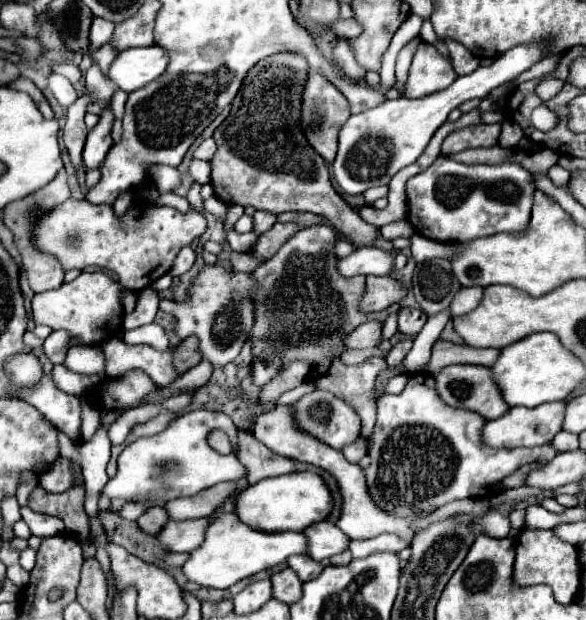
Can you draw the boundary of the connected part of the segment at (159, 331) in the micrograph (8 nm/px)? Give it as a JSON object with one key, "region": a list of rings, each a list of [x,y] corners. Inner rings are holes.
{"region":[[[157,323],[137,327],[131,331],[121,329],[121,337],[125,339],[127,345],[151,345],[157,351],[165,351],[169,347],[169,339],[167,339],[163,327],[159,327]]]}

